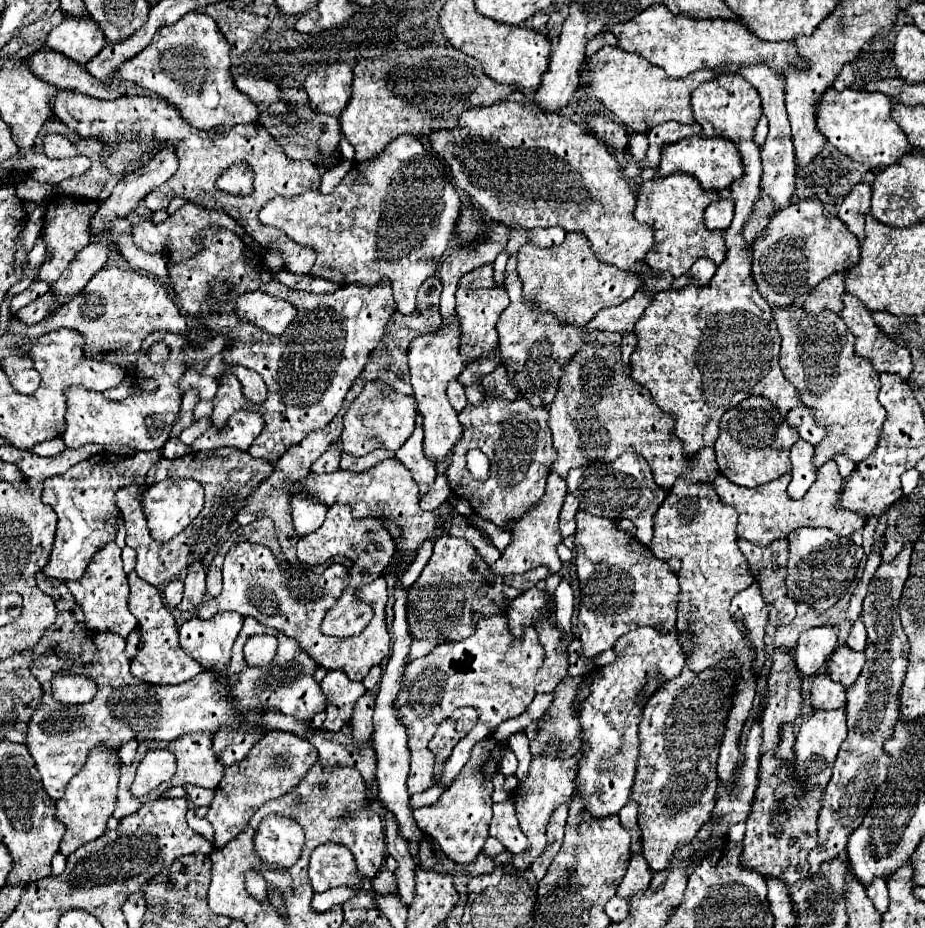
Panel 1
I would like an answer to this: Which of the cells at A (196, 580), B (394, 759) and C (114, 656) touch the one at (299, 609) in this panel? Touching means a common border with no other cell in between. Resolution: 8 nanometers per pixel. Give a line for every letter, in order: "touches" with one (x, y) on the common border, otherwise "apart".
A: touches (199, 605)
B: touches (390, 644)
C: touches (286, 635)

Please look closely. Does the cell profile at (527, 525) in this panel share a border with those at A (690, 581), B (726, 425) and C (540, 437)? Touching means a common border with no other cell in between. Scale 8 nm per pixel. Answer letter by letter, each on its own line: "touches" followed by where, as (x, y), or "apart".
A: apart
B: apart
C: touches (535, 505)

